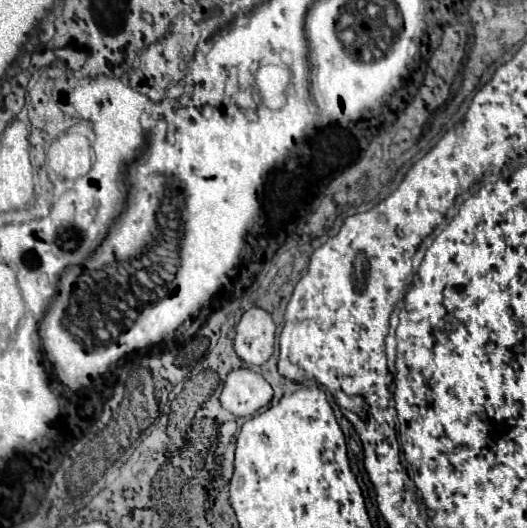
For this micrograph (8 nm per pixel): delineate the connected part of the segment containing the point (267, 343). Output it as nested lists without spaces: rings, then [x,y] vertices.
[[[252,307],[236,327],[234,351],[248,365],[264,365],[274,351],[276,325],[264,309]]]

